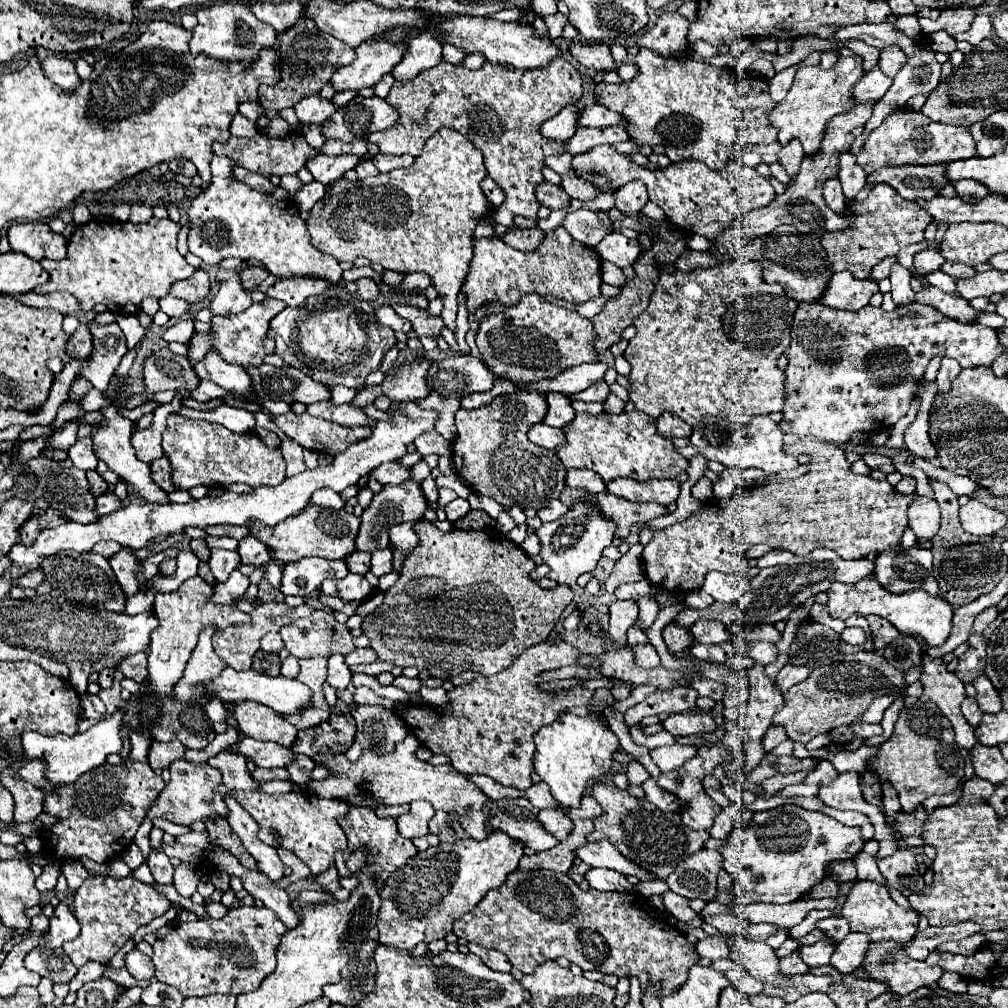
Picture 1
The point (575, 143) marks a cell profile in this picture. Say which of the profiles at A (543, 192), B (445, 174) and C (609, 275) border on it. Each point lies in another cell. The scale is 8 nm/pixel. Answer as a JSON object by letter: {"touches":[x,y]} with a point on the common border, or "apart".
{"A":"apart","B":"apart","C":"apart"}

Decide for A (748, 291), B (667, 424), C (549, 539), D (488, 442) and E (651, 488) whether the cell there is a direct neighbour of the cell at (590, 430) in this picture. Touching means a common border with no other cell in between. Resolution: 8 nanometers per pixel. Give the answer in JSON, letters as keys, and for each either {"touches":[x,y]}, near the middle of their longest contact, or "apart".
{"A":{"touches":[646,413]},"B":{"touches":[659,433]},"C":"apart","D":{"touches":[560,460]},"E":{"touches":[640,480]}}

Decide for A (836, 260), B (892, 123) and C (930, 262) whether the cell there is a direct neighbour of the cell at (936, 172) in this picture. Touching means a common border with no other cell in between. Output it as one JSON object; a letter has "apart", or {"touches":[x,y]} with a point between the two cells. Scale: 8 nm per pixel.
{"A":{"touches":[895,190]},"B":{"touches":[907,164]},"C":"apart"}

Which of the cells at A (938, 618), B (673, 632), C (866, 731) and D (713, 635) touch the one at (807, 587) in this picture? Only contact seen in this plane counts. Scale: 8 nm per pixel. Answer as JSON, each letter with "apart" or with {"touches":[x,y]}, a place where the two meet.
{"A":{"touches":[847,582]},"B":{"touches":[680,626]},"C":"apart","D":{"touches":[709,620]}}

